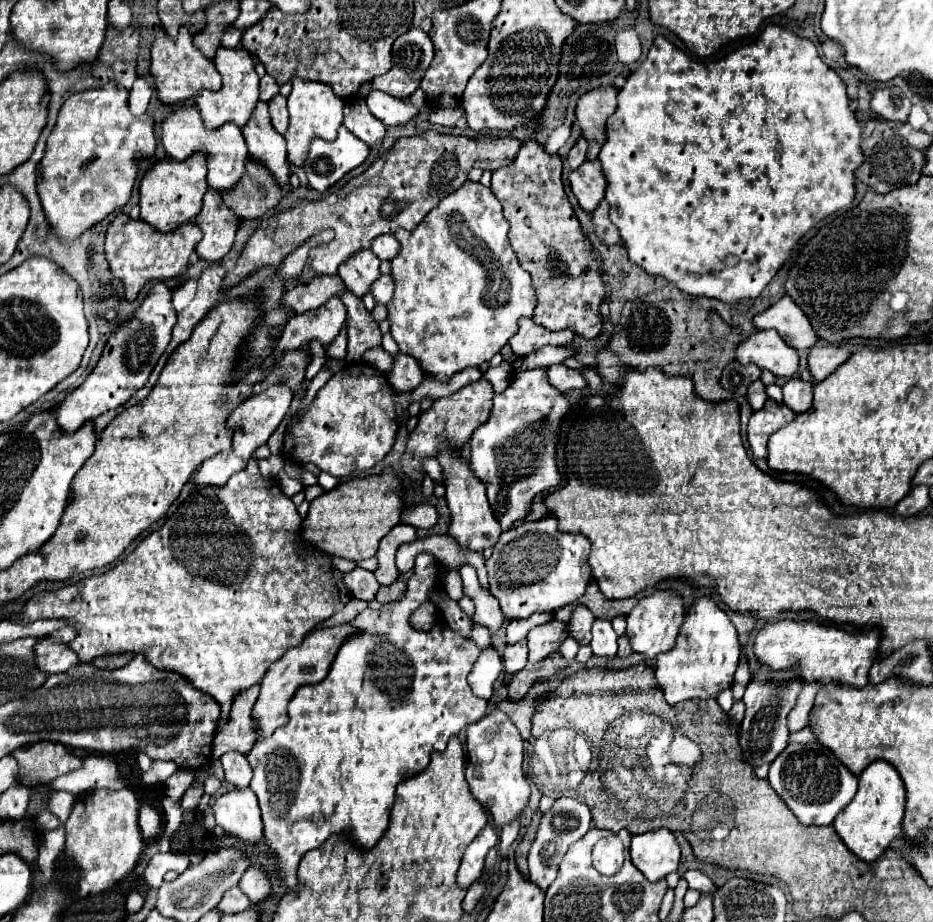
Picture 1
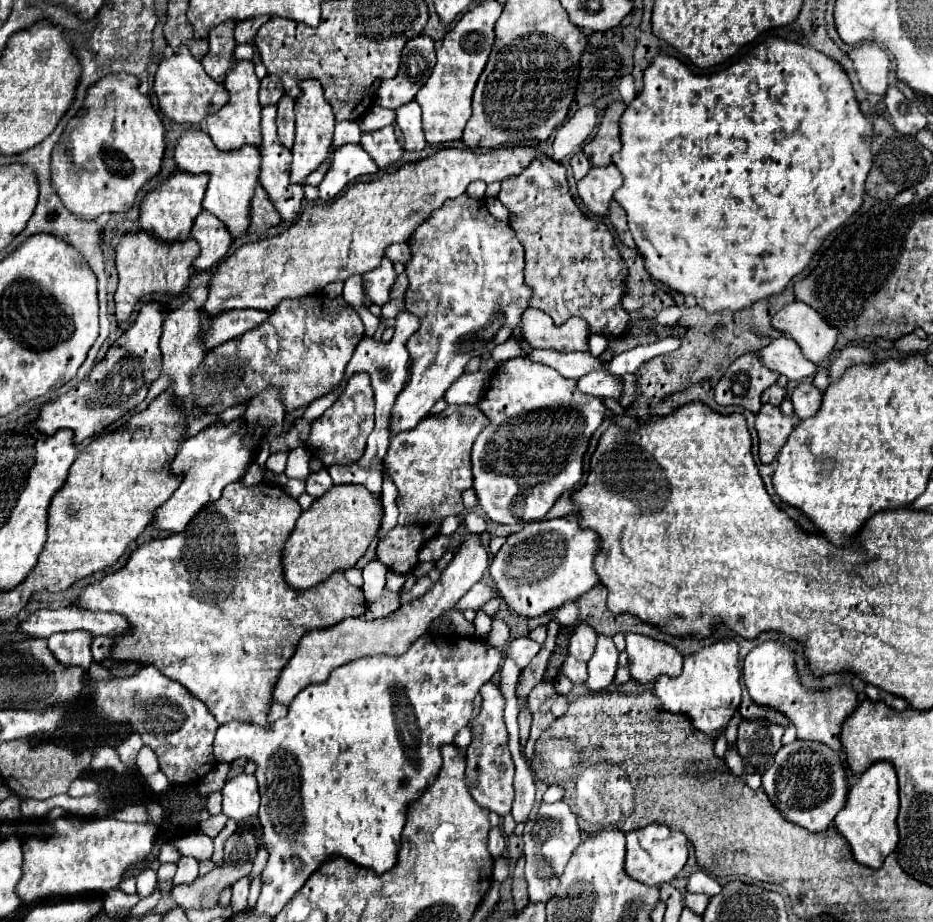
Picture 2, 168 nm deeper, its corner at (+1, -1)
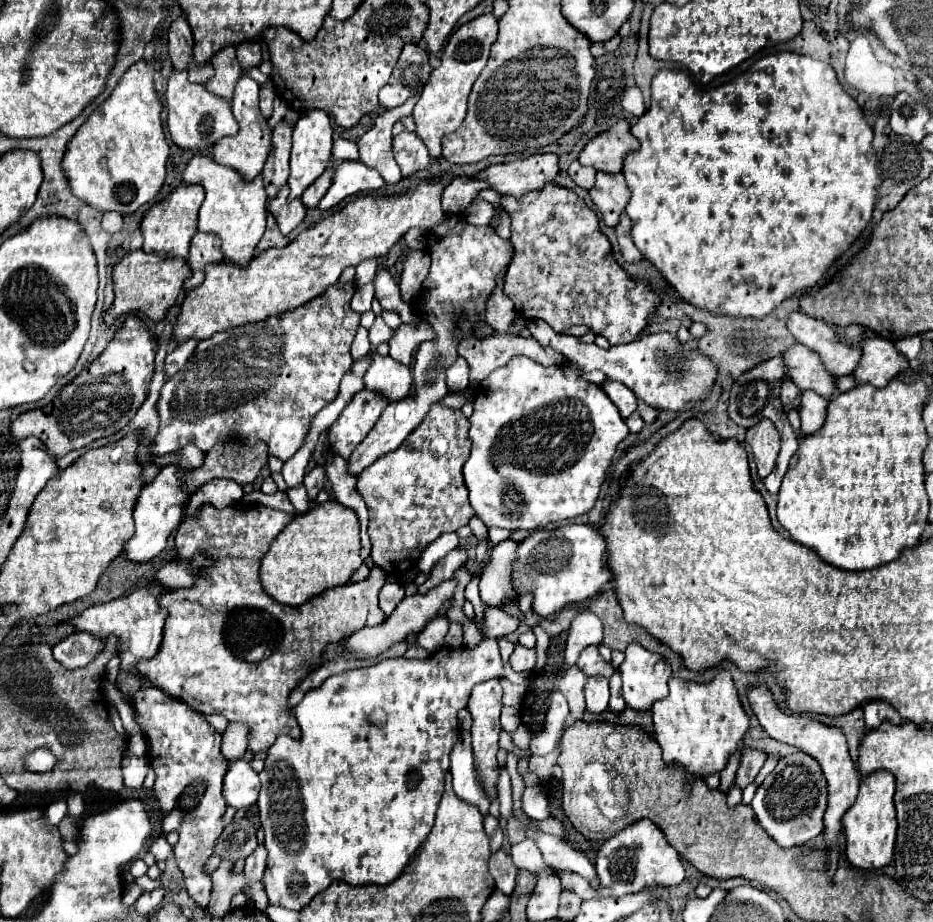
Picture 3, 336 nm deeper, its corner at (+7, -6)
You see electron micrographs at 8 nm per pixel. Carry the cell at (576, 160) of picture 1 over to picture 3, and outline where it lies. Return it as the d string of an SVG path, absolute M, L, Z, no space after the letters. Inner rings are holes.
M573 162L569 168L569 176L573 178L573 182L583 188L583 190L591 190L591 186L595 184L595 174L597 170L591 166L581 166L579 162Z

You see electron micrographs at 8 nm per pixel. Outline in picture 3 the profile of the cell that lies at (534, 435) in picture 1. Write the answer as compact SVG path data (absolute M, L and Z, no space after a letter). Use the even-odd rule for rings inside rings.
M527 356L511 358L481 382L469 422L473 446L463 476L471 506L485 526L513 530L539 530L589 512L599 498L617 444L629 434L625 420L599 384L583 380L575 368L547 368Z

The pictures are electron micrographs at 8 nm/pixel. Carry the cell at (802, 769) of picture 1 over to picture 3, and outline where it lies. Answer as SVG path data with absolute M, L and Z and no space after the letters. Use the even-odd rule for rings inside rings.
M795 752L781 758L775 770L757 788L751 802L759 824L781 846L801 846L823 832L823 814L827 808L827 784L819 762L805 752Z

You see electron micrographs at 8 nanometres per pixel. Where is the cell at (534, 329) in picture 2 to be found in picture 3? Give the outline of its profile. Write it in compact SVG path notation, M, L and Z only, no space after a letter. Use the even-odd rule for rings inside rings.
M529 320L527 330L541 346L555 348L585 372L603 370L609 380L625 384L629 390L635 392L637 398L657 410L677 412L687 402L703 402L709 396L711 386L717 378L717 366L709 358L705 358L705 354L699 354L695 348L685 350L683 344L669 332L649 334L631 344L621 344L603 350L595 344L585 344L575 336L555 334L555 330L551 330L551 326L547 326L547 322L543 320Z

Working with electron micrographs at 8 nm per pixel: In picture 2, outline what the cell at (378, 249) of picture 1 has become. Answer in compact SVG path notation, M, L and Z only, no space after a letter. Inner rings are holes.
M397 243L397 245L391 245L387 251L385 251L385 257L391 259L391 261L401 261L401 263L407 263L411 259L411 251L409 251L409 245L407 243Z

